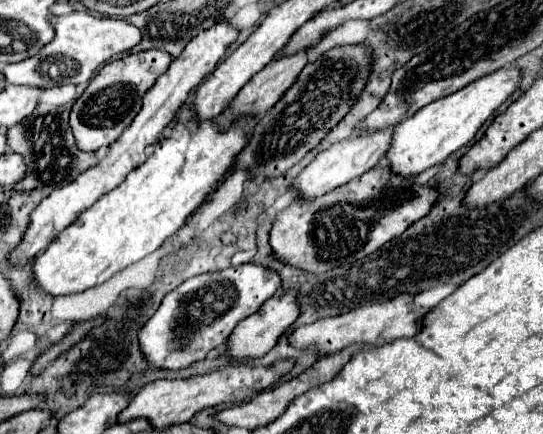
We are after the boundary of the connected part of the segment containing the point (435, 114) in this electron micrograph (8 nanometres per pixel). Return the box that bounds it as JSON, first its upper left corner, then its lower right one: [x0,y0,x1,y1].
[386,65,520,177]

